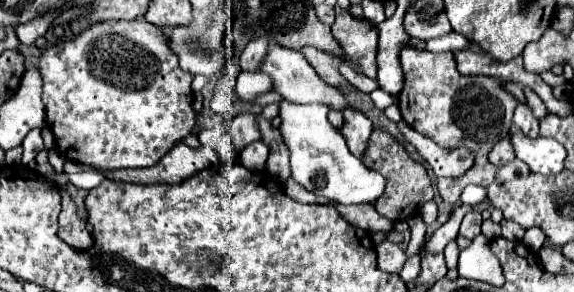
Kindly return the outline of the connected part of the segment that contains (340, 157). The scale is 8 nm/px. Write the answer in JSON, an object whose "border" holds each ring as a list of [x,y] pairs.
{"border":[[[289,101],[280,102],[281,133],[291,151],[291,177],[307,191],[327,197],[335,203],[373,205],[385,193],[385,177],[363,165],[361,159],[349,153],[341,133],[327,121],[327,105],[299,105]]]}

